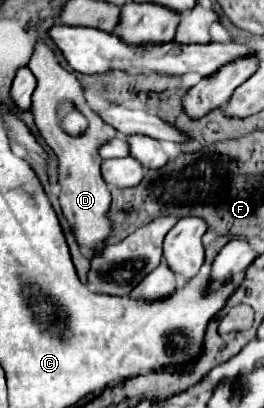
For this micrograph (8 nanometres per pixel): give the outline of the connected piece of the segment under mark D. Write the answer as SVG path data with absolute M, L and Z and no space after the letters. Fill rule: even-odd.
M40 40L36 44L34 56L32 56L28 68L32 70L32 74L36 76L36 82L38 82L36 90L32 94L32 108L30 108L32 116L34 116L34 124L38 128L40 138L44 140L44 144L58 158L58 184L60 184L62 212L64 212L66 220L74 226L74 234L76 234L78 244L88 246L94 252L98 252L102 248L102 242L110 234L110 220L106 218L106 212L110 206L110 190L100 176L102 158L98 156L96 150L106 140L112 140L114 136L118 136L118 132L112 126L104 124L100 120L100 116L96 116L90 110L90 106L84 102L82 90L74 88L74 76L56 62L52 48L44 40ZM68 102L74 102L74 108L78 112L82 112L88 120L88 128L82 136L70 136L60 128L58 106L68 104Z

